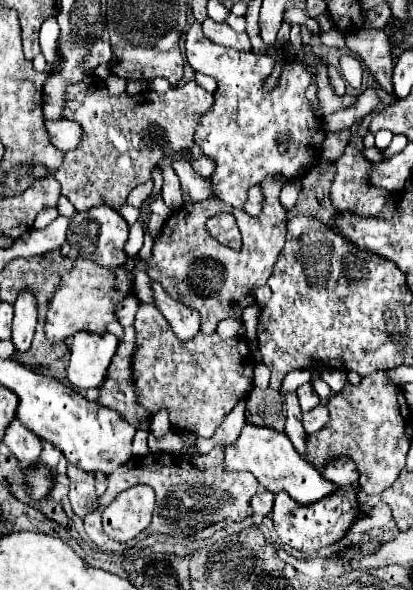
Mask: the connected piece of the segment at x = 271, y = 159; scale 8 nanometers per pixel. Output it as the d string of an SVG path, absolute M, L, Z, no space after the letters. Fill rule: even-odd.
M193 22L187 38L185 38L185 52L187 52L187 62L193 66L195 72L203 72L207 76L213 76L217 80L217 90L213 94L215 102L209 112L205 112L199 120L199 126L195 130L195 142L203 150L205 156L213 158L217 162L215 174L211 176L211 182L215 182L215 192L219 198L239 210L243 210L247 202L247 190L251 186L261 184L267 176L283 176L285 180L301 180L303 176L309 174L313 164L321 158L323 142L325 142L325 126L323 120L313 112L311 102L305 98L305 90L311 84L311 72L307 70L305 64L299 64L291 60L287 54L283 58L275 58L269 54L257 54L257 52L239 52L233 48L219 46L203 36L201 24ZM275 62L281 64L281 80L279 86L273 92L263 90L263 78L271 74L275 68ZM279 132L291 132L291 146L287 154L279 154L277 150L277 134Z

